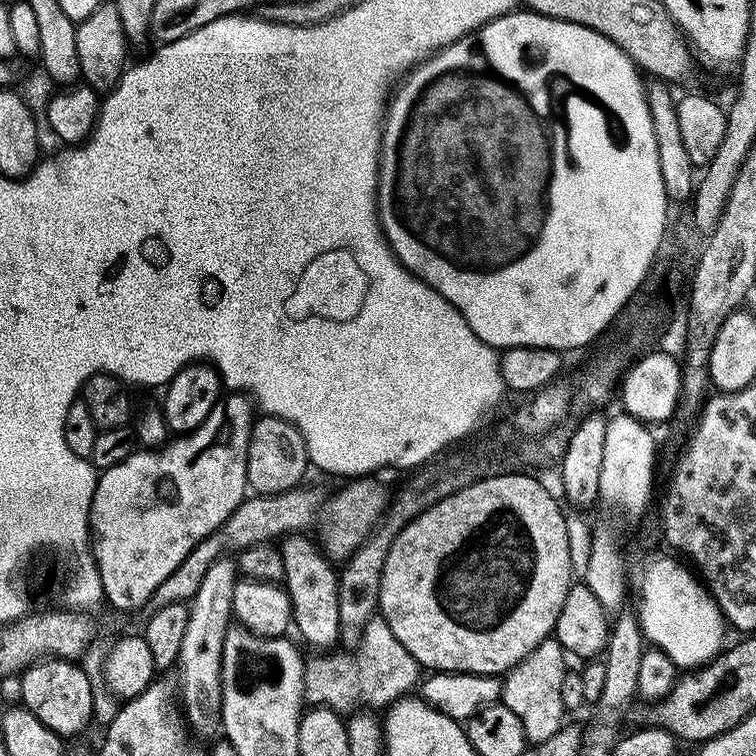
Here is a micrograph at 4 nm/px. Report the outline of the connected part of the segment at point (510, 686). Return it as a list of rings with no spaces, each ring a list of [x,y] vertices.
[[[549,638],[534,646],[534,650],[530,650],[530,654],[526,654],[526,658],[522,658],[522,662],[515,664],[503,677],[502,702],[510,706],[514,714],[518,714],[519,720],[522,721],[522,730],[526,730],[529,745],[535,746],[546,738],[554,738],[554,734],[558,734],[558,730],[566,723],[566,709],[562,702],[562,678],[570,670],[570,664],[564,659],[566,659],[564,647],[555,638]]]

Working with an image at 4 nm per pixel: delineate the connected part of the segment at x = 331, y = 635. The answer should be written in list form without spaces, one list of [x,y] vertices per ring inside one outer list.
[[[306,534],[286,536],[279,550],[283,556],[284,589],[292,604],[293,625],[316,650],[326,650],[339,641],[337,586],[339,577],[333,563],[319,550],[317,543]]]

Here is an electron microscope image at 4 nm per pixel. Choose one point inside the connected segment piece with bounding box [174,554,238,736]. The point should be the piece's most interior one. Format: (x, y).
(197, 667)

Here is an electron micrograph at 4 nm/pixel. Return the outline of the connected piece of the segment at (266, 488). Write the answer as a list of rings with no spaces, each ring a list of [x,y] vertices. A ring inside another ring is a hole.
[[[267,414],[253,419],[248,451],[248,487],[253,493],[273,496],[299,488],[303,481],[300,479],[307,472],[310,472],[310,465],[304,435],[293,424]]]

